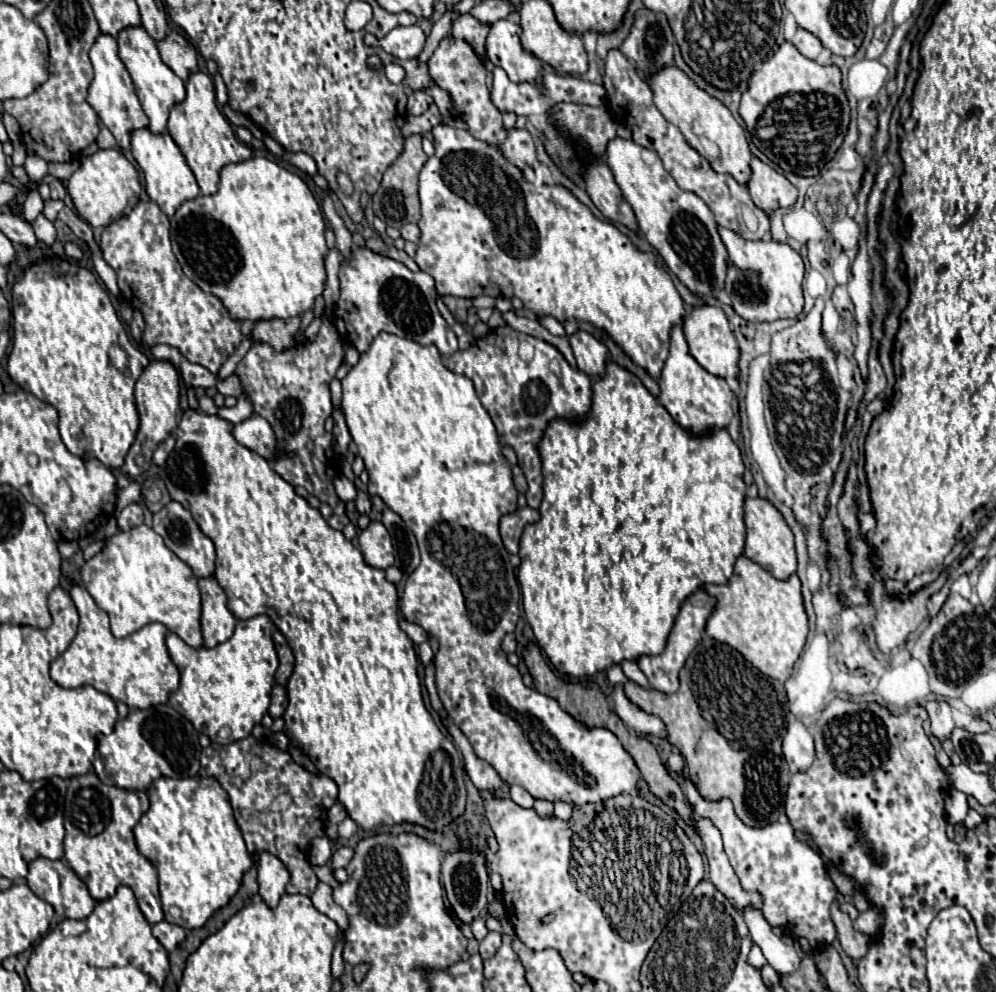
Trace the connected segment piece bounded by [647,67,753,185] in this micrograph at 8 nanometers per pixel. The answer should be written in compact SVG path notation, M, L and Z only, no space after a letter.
M667 67L647 79L649 87L653 89L653 99L655 107L663 113L663 117L677 125L681 129L685 141L709 161L711 169L717 173L727 173L733 175L737 183L747 185L749 183L749 165L751 165L751 151L749 143L745 139L743 127L735 121L735 117L729 113L729 109L713 99L709 93L701 91L681 69L677 67Z

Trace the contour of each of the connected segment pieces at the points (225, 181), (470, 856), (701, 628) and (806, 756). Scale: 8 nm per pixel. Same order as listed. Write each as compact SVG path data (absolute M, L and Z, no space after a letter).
M255 157L255 159L247 159L243 163L235 163L235 165L227 165L221 171L221 183L219 183L219 191L215 195L201 195L197 199L185 201L177 213L171 219L171 245L173 245L173 253L177 257L177 261L183 267L183 273L205 293L215 295L225 309L229 311L229 317L235 321L273 321L273 319L293 319L293 317L303 317L307 311L313 311L315 299L323 295L325 291L325 283L327 283L327 273L325 273L325 255L329 253L329 247L325 243L325 217L321 207L317 205L317 201L313 199L309 187L303 183L303 179L283 167L279 167L277 163L265 159L265 157Z
M457 851L443 859L443 887L455 915L463 923L471 923L487 909L487 869L485 857L479 853Z
M703 587L697 589L691 597L687 597L687 601L683 603L677 619L675 619L675 625L669 633L669 639L667 639L667 647L661 655L655 655L655 657L639 657L637 659L637 665L641 667L641 671L647 675L649 683L653 689L665 693L665 695L671 695L679 689L679 671L681 667L685 665L689 653L699 645L703 633L705 633L705 625L707 625L707 619L711 617L713 609L717 605L717 599L713 595L709 595Z
M793 719L787 727L787 733L783 737L783 755L791 773L809 769L815 759L813 735L799 719Z

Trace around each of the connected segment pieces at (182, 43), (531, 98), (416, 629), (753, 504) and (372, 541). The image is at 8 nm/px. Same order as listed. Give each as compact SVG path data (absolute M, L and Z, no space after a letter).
M169 31L169 35L157 43L161 59L165 65L183 81L189 79L189 73L199 71L197 67L197 51L195 47L177 31Z
M495 67L493 73L493 84L491 87L491 99L493 104L501 113L515 113L517 116L526 116L529 122L541 131L545 130L546 115L545 111L559 103L559 101L571 101L571 103L583 103L583 105L605 105L605 87L595 85L589 81L583 81L579 77L561 77L555 73L545 75L545 81L541 85L531 85L531 83L513 83L509 81L507 73L501 67Z
M401 617L401 619L399 619L399 627L409 635L409 639L411 639L415 645L419 645L419 643L427 641L427 633L425 633L419 625L413 625L413 623L405 621L405 617Z
M747 497L745 499L745 525L747 525L747 537L745 537L745 549L743 555L761 565L767 573L773 577L785 581L791 575L797 573L797 555L795 555L795 543L793 543L793 533L789 525L785 523L783 515L779 509L761 497Z
M379 521L369 523L369 527L365 531L361 531L357 541L359 541L359 549L361 549L367 565L377 567L377 569L387 569L393 565L395 557L393 557L391 537L389 537L387 529L383 527L383 523L379 523Z

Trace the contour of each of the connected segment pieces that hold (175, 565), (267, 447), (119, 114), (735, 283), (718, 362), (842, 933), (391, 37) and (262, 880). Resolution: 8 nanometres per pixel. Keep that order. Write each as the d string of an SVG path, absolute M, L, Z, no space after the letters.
M147 525L111 537L105 547L81 567L81 585L109 615L111 633L115 637L127 637L149 623L161 623L171 633L179 635L189 647L199 649L203 645L197 577L187 563L165 547L161 535Z
M251 415L249 419L237 423L233 427L233 437L237 439L237 443L259 453L267 461L273 461L273 457L275 457L275 435L273 435L271 425L261 415Z
M101 33L99 39L95 41L95 45L91 47L89 57L91 57L91 63L93 63L95 77L93 77L91 85L89 85L87 101L95 109L95 113L103 121L103 125L113 133L117 145L123 151L127 151L131 147L131 133L133 133L133 129L145 129L149 125L149 119L147 119L147 115L141 109L141 103L139 103L139 99L135 95L131 77L129 77L123 61L119 59L117 41L113 37Z
M719 227L721 239L729 251L731 265L727 269L727 295L733 299L733 309L747 321L777 321L795 319L803 313L803 259L791 247L769 241L745 241L737 233Z
M703 305L703 307L695 307L683 323L683 333L689 345L691 355L695 357L695 361L709 373L713 373L715 377L739 377L739 357L741 357L741 349L735 341L735 335L729 327L729 321L723 313L721 307L711 307L711 305Z
M839 909L833 911L831 915L835 927L837 927L837 939L843 947L843 951L853 959L853 961L859 961L867 951L869 951L869 945L871 945L871 939L867 935L857 935L855 929L853 929L853 921L849 919L847 913L841 913Z
M409 25L409 27L397 27L389 31L381 43L383 51L399 57L399 59L413 59L419 57L425 45L425 33L419 25Z
M261 853L257 863L257 883L259 883L259 897L269 909L277 907L281 895L285 893L287 881L289 871L283 867L283 863L271 853Z

